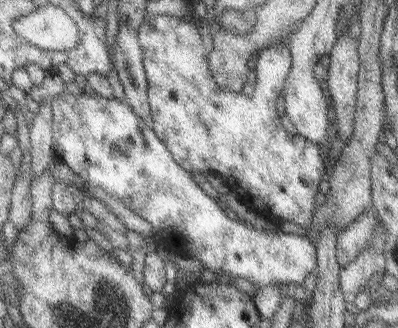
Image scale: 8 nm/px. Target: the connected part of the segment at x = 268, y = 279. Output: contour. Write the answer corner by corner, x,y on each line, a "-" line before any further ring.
84,92
79,95
62,93
51,99
49,104
52,109
52,143
57,143
61,157
56,160
65,163
86,184
103,189
108,196
122,201
137,215
144,217
152,227
152,233
161,233
173,245
190,245
196,250
191,257
201,261
203,267
211,271
221,271
230,277
241,277
251,281
255,286
275,284
303,284
310,273
318,267
316,260
316,246
309,238
299,235
277,231
273,233
266,230
255,230
255,226
248,226
242,220
233,221
224,208
199,186
191,173
185,171
173,159
171,152
157,138
153,128
145,124
127,104
121,100
105,99
99,95
91,97

